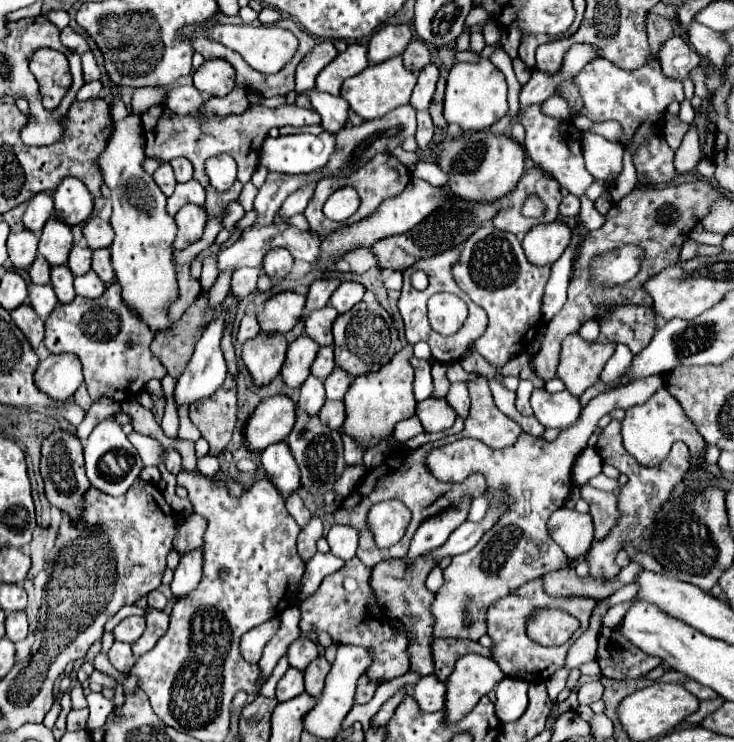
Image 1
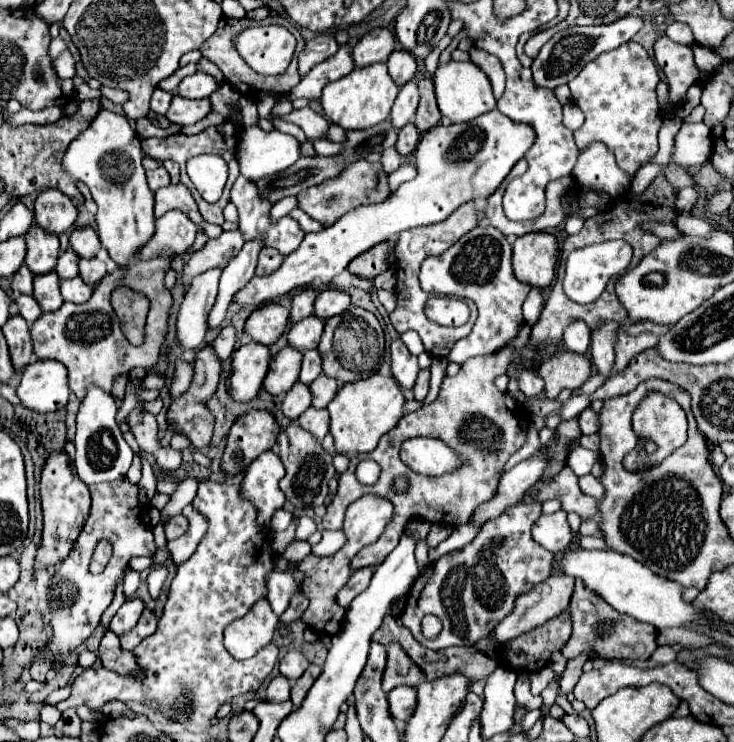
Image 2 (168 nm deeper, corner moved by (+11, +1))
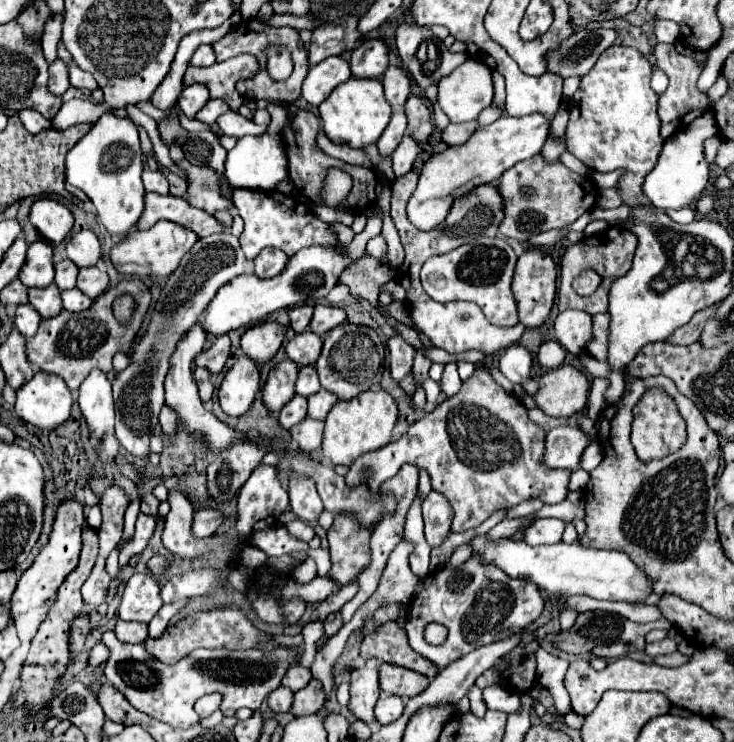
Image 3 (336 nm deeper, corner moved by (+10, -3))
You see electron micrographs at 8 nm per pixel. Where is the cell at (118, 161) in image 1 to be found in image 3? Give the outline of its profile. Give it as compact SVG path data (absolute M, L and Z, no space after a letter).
M104 113L66 155L66 181L88 195L102 225L110 235L120 235L120 239L130 235L144 213L146 191L140 179L142 169L144 165L136 125L130 119L120 119L112 113Z

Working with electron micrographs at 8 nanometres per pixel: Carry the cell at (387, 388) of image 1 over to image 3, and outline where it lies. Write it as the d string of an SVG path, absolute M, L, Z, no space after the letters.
M362 391L350 401L338 401L328 417L326 417L326 429L324 429L324 441L322 441L322 453L326 461L332 465L350 465L354 459L358 459L362 453L380 449L382 445L390 443L392 429L398 419L398 405L394 397L384 391Z

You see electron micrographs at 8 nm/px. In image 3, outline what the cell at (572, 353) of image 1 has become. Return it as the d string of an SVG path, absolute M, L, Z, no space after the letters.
M562 365L540 377L540 387L534 399L550 417L572 417L584 409L588 389L590 383L580 369Z

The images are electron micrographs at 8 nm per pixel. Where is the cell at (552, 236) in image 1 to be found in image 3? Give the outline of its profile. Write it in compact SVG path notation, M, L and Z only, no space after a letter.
M528 247L518 257L518 263L514 269L512 291L518 301L520 323L524 323L526 327L540 327L544 319L550 315L550 309L554 305L554 295L556 295L556 275L558 275L558 267L554 259L538 247Z

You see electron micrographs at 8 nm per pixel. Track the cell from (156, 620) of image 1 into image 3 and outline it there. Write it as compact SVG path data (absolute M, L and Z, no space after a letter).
M118 621L114 633L122 643L144 643L148 637L148 625L146 623Z

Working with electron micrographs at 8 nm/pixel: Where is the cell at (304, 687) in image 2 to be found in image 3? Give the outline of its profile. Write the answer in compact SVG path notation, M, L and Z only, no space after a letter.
M312 679L304 689L294 693L294 703L292 703L292 713L296 717L300 715L312 715L316 713L326 701L322 683L318 679Z

